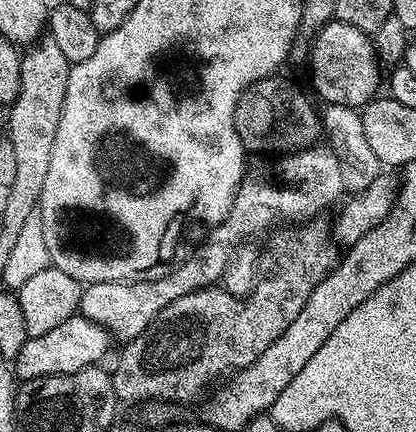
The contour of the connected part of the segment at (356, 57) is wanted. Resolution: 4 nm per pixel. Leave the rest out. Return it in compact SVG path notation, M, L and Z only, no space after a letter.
M335 18L321 24L315 36L312 48L310 44L313 90L321 96L324 104L363 109L379 93L376 91L382 88L382 64L377 57L373 37L358 30L358 26L350 26Z

